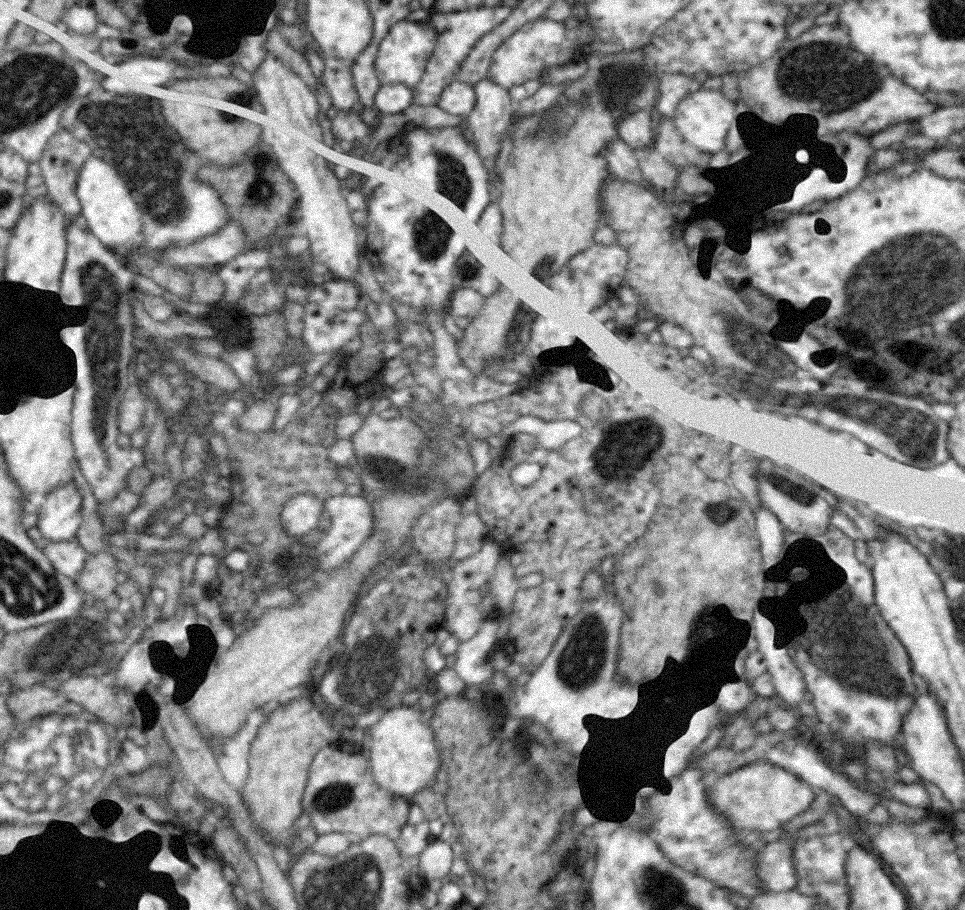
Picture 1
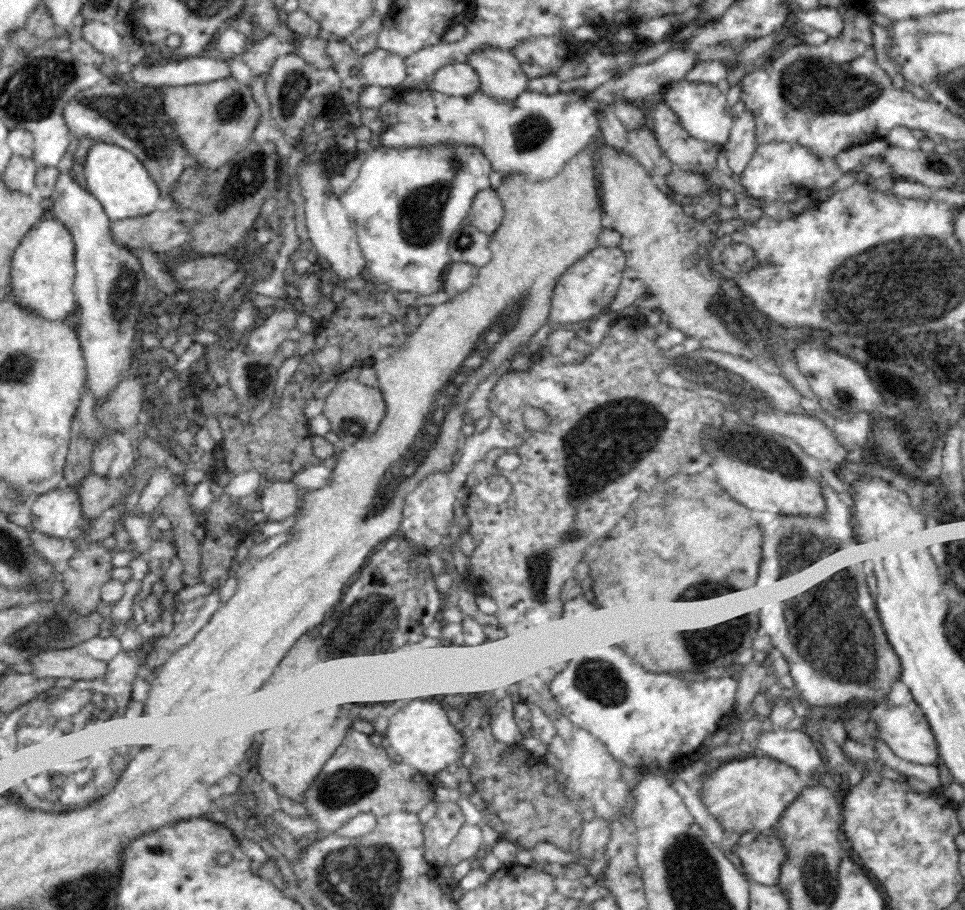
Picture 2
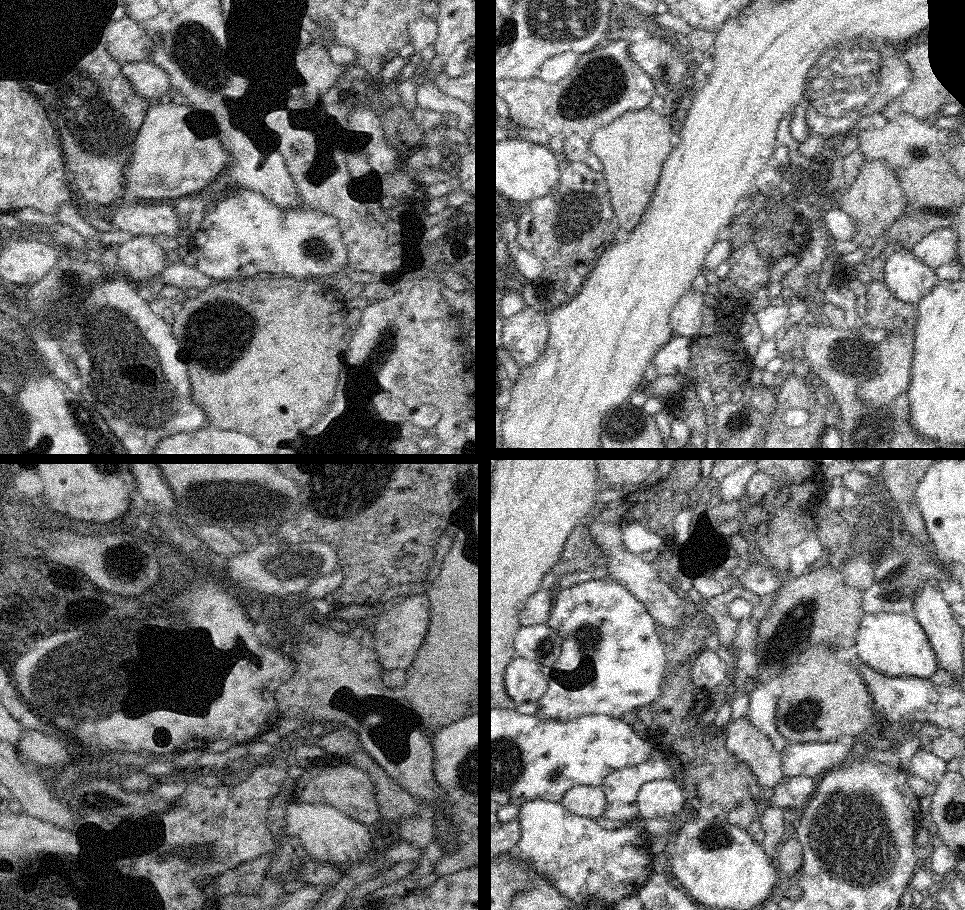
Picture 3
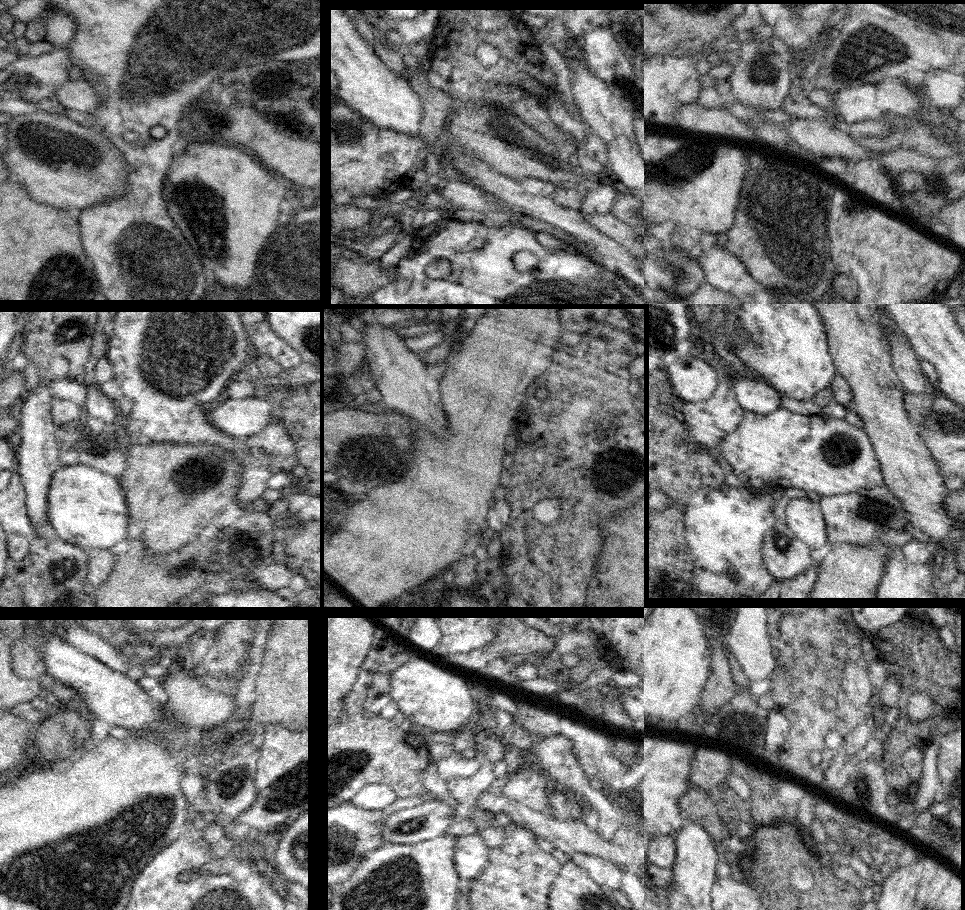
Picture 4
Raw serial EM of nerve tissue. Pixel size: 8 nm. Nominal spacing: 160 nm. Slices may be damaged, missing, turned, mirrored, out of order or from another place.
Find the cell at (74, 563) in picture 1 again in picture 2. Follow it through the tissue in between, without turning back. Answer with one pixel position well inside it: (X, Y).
(56, 551)

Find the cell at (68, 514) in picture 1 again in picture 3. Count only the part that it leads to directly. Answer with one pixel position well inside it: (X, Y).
(908, 278)

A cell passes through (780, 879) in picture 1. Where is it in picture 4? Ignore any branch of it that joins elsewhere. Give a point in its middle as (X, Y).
(722, 269)

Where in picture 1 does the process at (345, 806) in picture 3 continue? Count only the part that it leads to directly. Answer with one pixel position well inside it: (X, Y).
(668, 141)

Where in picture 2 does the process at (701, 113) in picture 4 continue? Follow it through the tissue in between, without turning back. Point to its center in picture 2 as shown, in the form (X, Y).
(792, 747)

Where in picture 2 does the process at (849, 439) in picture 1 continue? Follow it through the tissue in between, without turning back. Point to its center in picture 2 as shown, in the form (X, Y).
(813, 436)

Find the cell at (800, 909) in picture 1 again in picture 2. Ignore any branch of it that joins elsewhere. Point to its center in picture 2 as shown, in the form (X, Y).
(769, 906)

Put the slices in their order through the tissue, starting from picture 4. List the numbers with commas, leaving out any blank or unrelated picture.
4, 3, 2, 1

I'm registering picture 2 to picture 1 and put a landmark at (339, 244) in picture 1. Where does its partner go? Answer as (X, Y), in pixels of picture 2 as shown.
(330, 215)

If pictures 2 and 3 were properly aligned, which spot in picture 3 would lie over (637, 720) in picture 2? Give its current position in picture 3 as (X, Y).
(281, 220)

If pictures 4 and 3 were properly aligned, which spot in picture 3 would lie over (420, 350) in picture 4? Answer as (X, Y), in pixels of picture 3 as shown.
(582, 555)

